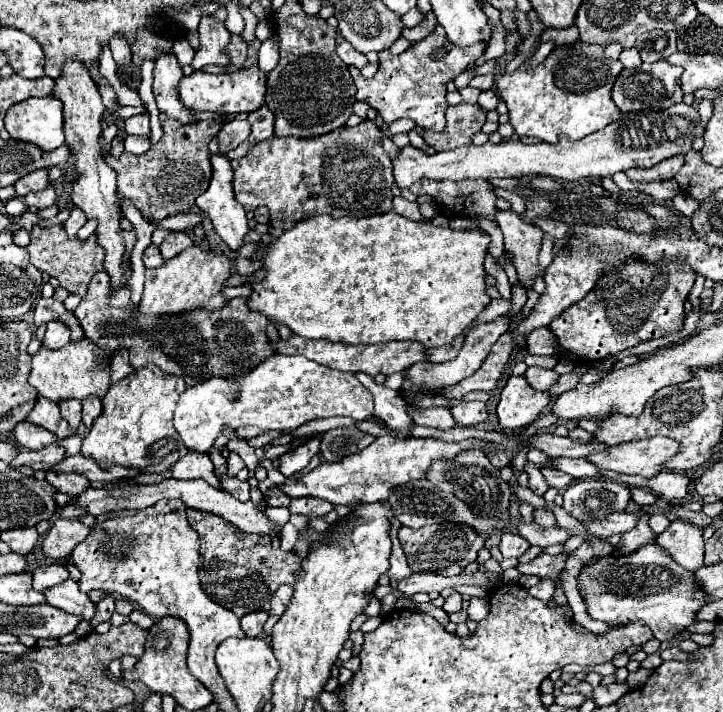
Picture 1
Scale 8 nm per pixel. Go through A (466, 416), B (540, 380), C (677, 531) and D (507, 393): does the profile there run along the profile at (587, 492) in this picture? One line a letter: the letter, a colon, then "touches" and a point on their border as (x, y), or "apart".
A: apart
B: apart
C: apart
D: apart

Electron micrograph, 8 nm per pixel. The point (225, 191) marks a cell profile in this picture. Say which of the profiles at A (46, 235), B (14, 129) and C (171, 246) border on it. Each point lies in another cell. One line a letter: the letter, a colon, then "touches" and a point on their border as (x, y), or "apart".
A: apart
B: apart
C: apart

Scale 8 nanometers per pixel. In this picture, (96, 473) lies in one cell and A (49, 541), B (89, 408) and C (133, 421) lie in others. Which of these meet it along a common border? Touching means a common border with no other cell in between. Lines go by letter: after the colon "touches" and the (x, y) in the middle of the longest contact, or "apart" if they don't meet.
A: apart
B: apart
C: touches (110, 466)

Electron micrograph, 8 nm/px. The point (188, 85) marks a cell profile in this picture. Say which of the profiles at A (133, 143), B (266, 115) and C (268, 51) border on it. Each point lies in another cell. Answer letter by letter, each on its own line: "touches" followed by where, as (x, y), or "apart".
A: apart
B: touches (257, 108)
C: touches (261, 69)

